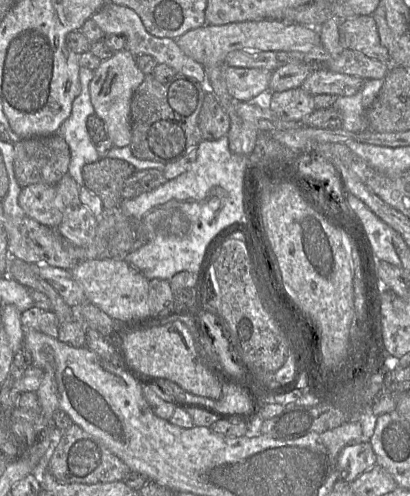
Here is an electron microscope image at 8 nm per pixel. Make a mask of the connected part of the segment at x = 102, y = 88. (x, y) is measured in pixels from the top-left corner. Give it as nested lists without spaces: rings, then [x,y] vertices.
[[[125,49],[114,51],[110,58],[101,60],[93,72],[89,92],[94,113],[103,121],[107,137],[115,147],[129,146],[131,142],[131,99],[145,75],[136,65],[135,56]]]

